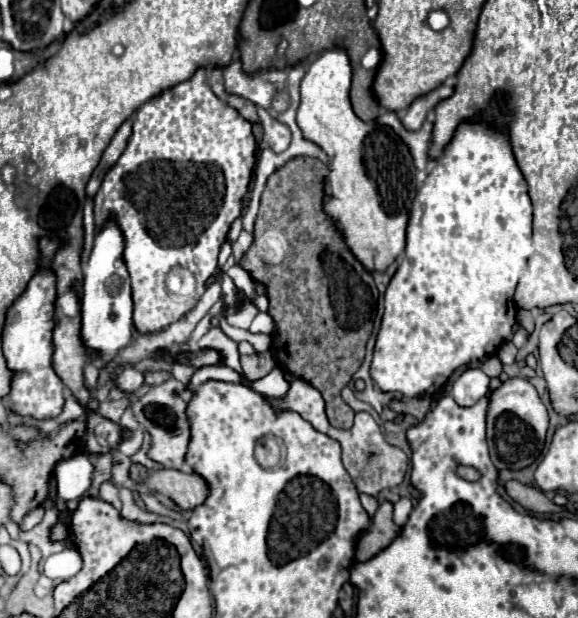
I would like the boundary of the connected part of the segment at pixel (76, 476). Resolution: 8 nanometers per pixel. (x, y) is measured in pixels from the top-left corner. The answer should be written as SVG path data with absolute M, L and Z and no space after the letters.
M74 455L74 459L62 459L62 463L54 467L54 477L58 499L80 499L90 489L92 463L88 455Z

